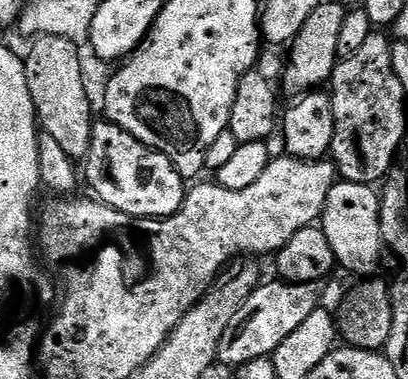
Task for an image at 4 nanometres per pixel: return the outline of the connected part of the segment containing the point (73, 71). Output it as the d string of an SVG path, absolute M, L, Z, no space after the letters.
M41 35L30 45L31 52L25 55L25 66L27 68L27 84L31 100L35 106L38 126L42 134L53 137L61 145L65 157L72 161L86 160L91 144L91 99L87 96L87 87L83 84L83 63L79 60L80 48L65 37Z

